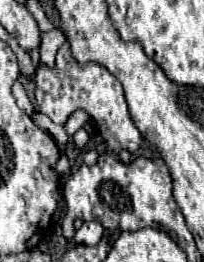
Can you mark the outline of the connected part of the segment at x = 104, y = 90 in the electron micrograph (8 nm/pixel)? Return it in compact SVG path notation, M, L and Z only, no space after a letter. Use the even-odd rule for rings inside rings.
M65 42L59 48L53 68L41 68L35 72L35 100L37 100L39 112L47 114L55 124L61 124L61 126L67 122L67 118L75 110L85 110L91 116L91 120L95 122L95 126L101 132L107 146L115 154L119 154L121 150L135 152L141 146L143 136L129 116L119 80L107 68L103 68L95 62L77 64L77 60L71 54L69 42Z

